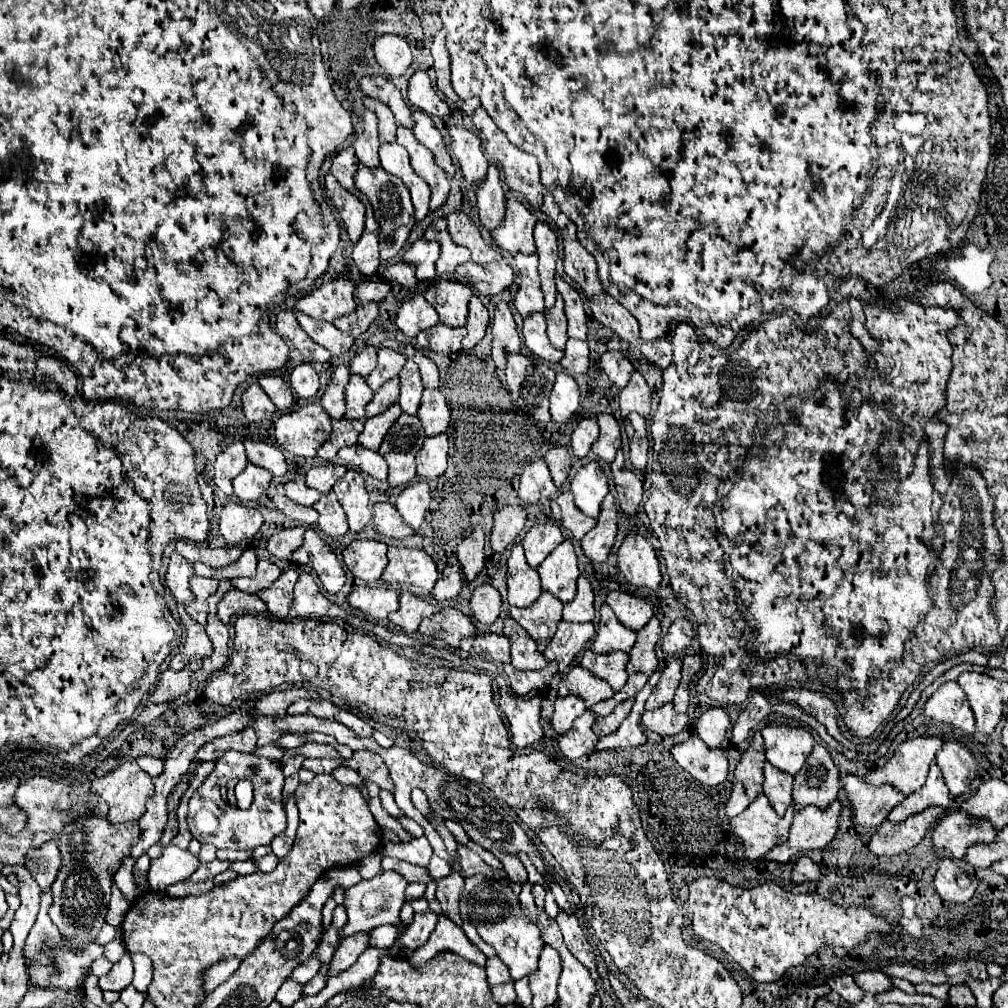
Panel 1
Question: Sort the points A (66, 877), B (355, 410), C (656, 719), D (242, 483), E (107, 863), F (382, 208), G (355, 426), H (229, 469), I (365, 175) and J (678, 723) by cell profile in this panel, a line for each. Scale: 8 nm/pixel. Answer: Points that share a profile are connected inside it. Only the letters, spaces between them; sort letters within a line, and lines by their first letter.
A E
B
C J
D
F I
G
H

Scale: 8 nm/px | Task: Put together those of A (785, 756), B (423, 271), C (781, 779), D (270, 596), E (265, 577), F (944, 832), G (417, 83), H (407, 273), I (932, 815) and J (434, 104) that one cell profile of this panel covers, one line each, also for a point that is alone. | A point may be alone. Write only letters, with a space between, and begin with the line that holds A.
A
B
C
D
E
F
G J
H
I

